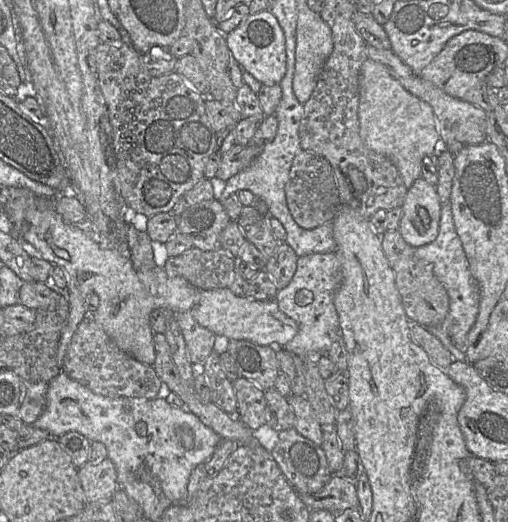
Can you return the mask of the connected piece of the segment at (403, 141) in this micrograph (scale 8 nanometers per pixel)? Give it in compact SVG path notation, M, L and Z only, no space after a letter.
M371 59L361 67L358 108L359 133L372 151L388 158L398 169L407 189L421 177L422 162L441 148L438 123L431 106L409 93L388 70Z

